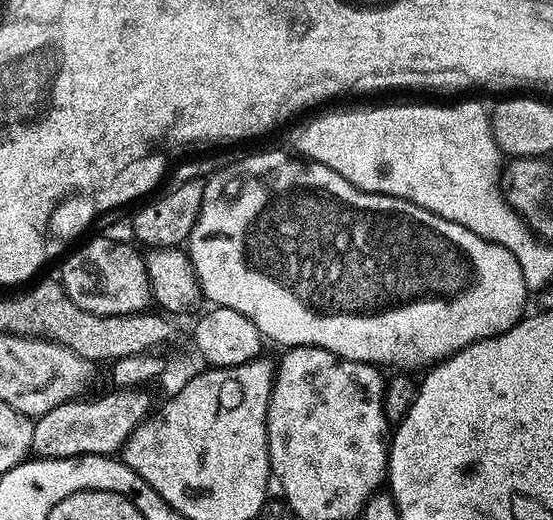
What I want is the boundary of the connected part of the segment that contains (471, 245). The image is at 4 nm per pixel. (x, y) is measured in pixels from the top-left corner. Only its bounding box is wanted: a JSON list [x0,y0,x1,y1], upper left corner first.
[185,150,529,372]

